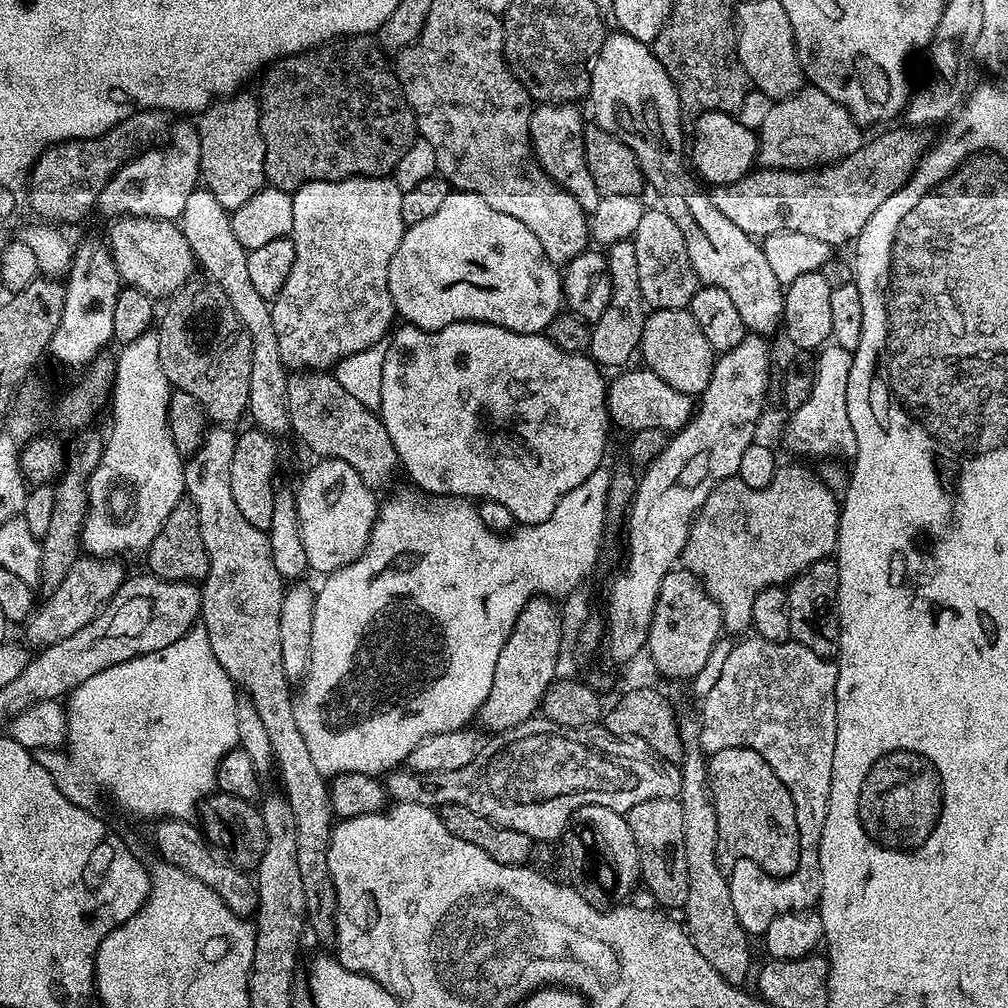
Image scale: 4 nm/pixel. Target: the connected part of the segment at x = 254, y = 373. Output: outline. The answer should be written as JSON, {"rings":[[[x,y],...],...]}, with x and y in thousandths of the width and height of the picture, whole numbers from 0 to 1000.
{"rings":[[[196,185],[185,199],[185,208],[181,208],[178,219],[185,240],[188,240],[188,248],[192,252],[195,263],[201,273],[228,296],[228,304],[232,304],[232,312],[240,319],[240,323],[248,331],[250,350],[248,351],[248,395],[245,412],[250,413],[249,420],[259,429],[265,429],[271,435],[286,433],[286,404],[284,403],[284,383],[287,366],[280,355],[280,347],[276,347],[276,331],[272,331],[272,315],[267,299],[256,292],[256,288],[248,277],[248,268],[244,264],[246,250],[232,236],[232,226],[227,207],[212,196],[208,188]]]}

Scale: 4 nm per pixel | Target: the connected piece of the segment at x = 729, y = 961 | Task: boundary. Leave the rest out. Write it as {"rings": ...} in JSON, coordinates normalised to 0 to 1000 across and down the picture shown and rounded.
{"rings":[[[689,713],[679,714],[675,719],[675,731],[679,737],[679,753],[675,755],[675,788],[677,812],[681,822],[681,867],[683,886],[677,902],[681,924],[696,950],[707,958],[725,976],[734,978],[740,974],[741,964],[746,957],[744,951],[744,929],[732,915],[724,895],[722,870],[716,864],[710,844],[712,843],[712,812],[706,795],[702,755],[693,739],[693,717]]]}

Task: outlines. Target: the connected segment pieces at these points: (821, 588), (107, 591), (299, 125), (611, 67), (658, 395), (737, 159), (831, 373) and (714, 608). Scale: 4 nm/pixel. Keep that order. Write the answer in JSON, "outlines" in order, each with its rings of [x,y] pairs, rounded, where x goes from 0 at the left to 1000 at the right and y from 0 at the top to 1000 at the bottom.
{"outlines":[[[[824,555],[808,558],[789,575],[781,580],[782,604],[784,605],[785,634],[791,635],[800,645],[808,645],[808,649],[828,652],[833,645],[833,609],[829,601],[831,589],[831,562]]],[[[80,552],[76,555],[61,581],[49,588],[50,593],[27,616],[26,631],[35,640],[33,642],[48,642],[91,617],[125,574],[125,566],[117,560],[120,559],[104,559],[102,555],[92,552]]],[[[368,35],[363,36],[338,36],[325,41],[324,44],[316,44],[296,56],[284,56],[281,60],[275,60],[261,72],[262,84],[256,90],[258,101],[258,128],[264,145],[264,157],[262,158],[262,178],[269,186],[279,187],[281,190],[291,191],[304,181],[313,179],[346,179],[348,175],[383,175],[388,176],[393,170],[395,161],[399,161],[399,153],[414,138],[415,128],[413,114],[401,96],[401,90],[397,87],[397,79],[393,76],[390,64],[386,57],[382,55],[376,44]]],[[[607,30],[595,43],[595,52],[586,64],[587,80],[582,98],[587,99],[590,126],[609,133],[609,137],[629,149],[642,186],[651,189],[654,205],[673,220],[673,228],[677,228],[681,236],[681,250],[685,252],[685,264],[688,264],[691,279],[703,286],[720,288],[743,330],[763,331],[769,325],[771,328],[778,313],[778,286],[760,261],[757,245],[732,228],[732,224],[708,204],[705,193],[681,166],[681,131],[679,135],[675,124],[675,95],[657,62],[653,62],[644,45],[625,38],[620,32]]],[[[627,363],[608,373],[611,374],[608,377],[606,374],[603,381],[602,403],[604,418],[610,424],[612,421],[613,424],[620,425],[620,430],[623,431],[642,425],[652,425],[670,431],[682,423],[688,408],[688,394],[669,387],[669,383],[657,379],[651,369],[638,363]]],[[[696,111],[689,119],[690,132],[685,135],[685,163],[699,184],[727,183],[747,170],[751,162],[749,130],[741,128],[729,114],[721,111]]],[[[829,340],[813,346],[810,370],[805,370],[806,386],[803,394],[790,408],[781,414],[781,426],[777,439],[786,448],[813,454],[845,454],[849,450],[849,432],[843,423],[843,411],[839,411],[839,379],[843,375],[845,350]]],[[[678,562],[661,568],[653,585],[641,640],[641,651],[647,654],[648,661],[659,671],[686,676],[700,661],[700,653],[704,653],[704,645],[708,645],[717,627],[716,605],[712,605],[712,597],[704,593],[698,578]]]]}

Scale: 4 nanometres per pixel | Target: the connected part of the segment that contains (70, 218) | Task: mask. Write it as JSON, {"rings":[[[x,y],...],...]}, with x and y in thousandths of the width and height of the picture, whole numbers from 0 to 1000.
{"rings":[[[145,109],[129,113],[129,117],[117,121],[117,125],[113,125],[103,135],[52,143],[36,158],[36,164],[32,166],[30,186],[26,190],[27,201],[28,198],[32,201],[32,206],[40,213],[37,215],[41,219],[56,224],[73,222],[90,206],[96,205],[101,188],[113,171],[131,156],[152,146],[153,141],[166,136],[168,131],[169,119],[164,112]]]}

